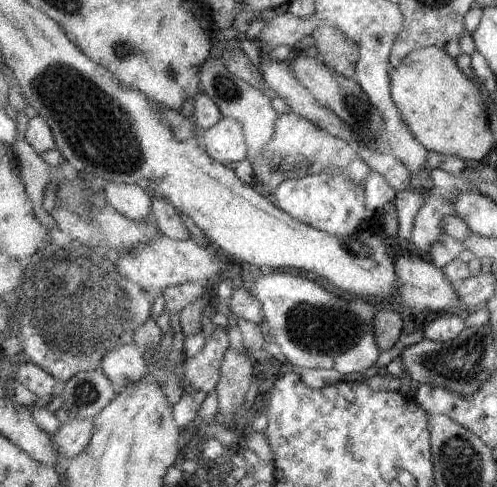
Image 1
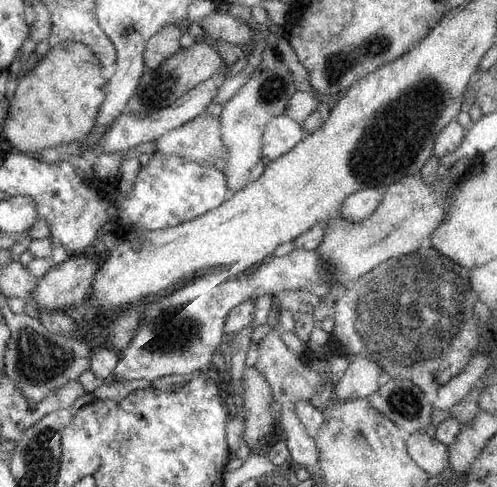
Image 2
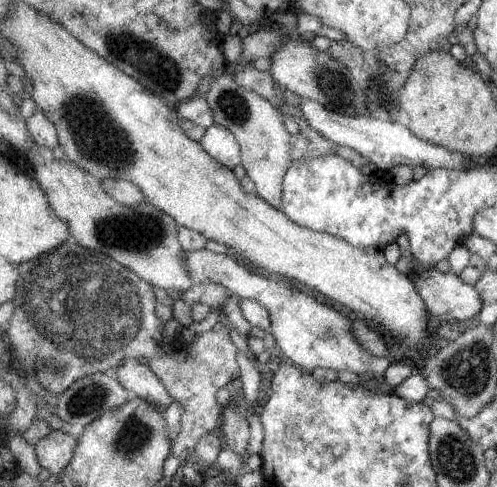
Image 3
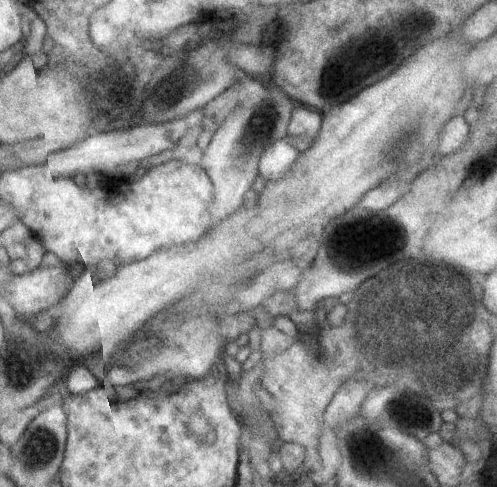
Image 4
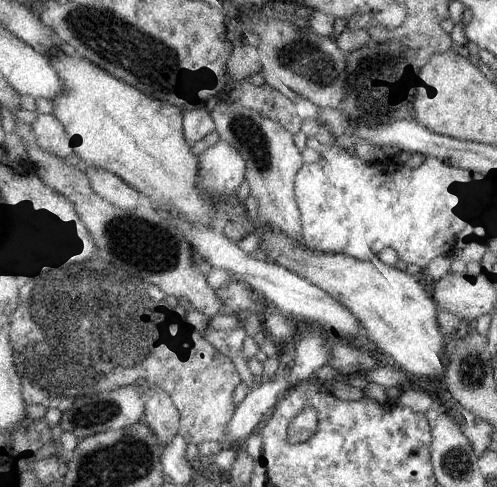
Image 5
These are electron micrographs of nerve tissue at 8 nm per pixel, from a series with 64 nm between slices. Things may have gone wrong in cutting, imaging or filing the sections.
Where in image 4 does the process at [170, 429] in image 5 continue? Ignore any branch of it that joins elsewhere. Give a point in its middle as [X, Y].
[345, 403]

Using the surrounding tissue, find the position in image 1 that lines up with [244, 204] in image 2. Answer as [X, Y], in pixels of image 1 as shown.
[258, 211]

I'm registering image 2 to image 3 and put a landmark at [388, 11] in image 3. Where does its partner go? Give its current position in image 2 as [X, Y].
[114, 4]

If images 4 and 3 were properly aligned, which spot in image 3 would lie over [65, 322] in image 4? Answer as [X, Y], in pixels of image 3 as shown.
[429, 331]

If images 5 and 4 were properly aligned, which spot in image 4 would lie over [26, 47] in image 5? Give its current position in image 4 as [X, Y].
[476, 48]

